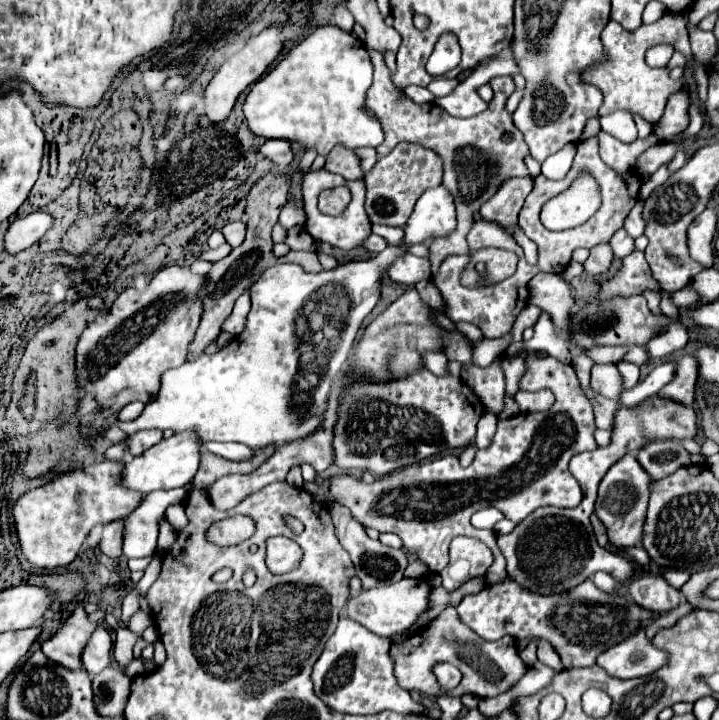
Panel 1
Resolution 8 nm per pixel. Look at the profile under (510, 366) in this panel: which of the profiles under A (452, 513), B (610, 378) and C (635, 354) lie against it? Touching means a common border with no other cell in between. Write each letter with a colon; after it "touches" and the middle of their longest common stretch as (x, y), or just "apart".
A: touches (525, 372)
B: apart
C: apart

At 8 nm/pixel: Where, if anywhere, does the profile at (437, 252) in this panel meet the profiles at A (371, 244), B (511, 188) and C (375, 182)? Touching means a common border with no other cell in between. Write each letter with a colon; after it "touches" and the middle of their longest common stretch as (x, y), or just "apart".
A: apart
B: touches (501, 183)
C: touches (425, 147)

